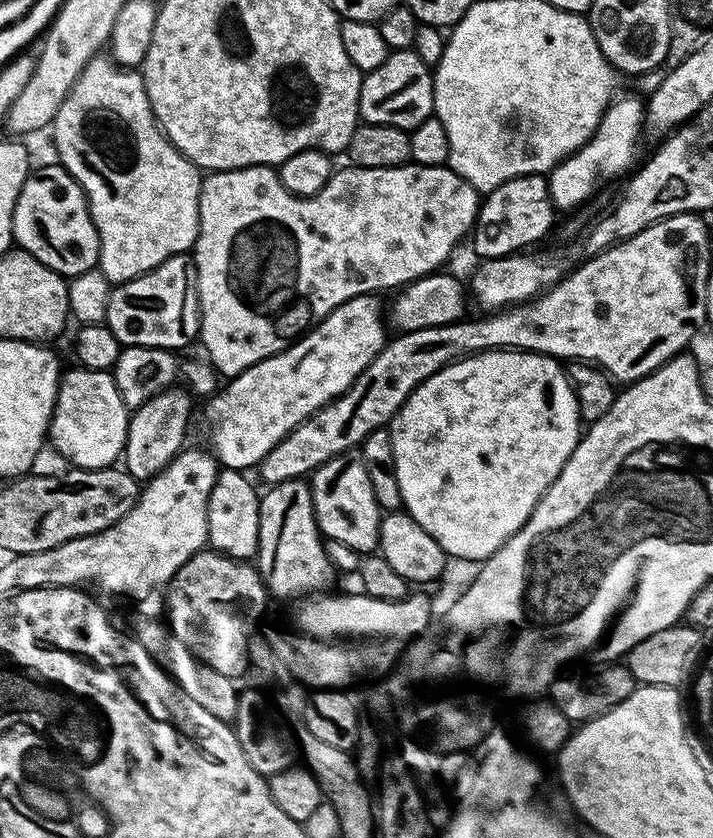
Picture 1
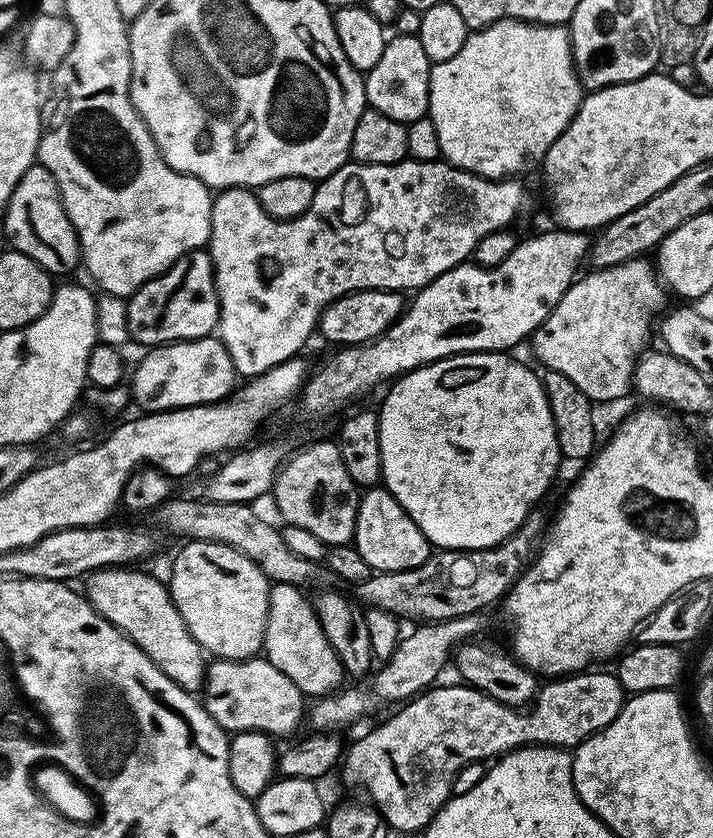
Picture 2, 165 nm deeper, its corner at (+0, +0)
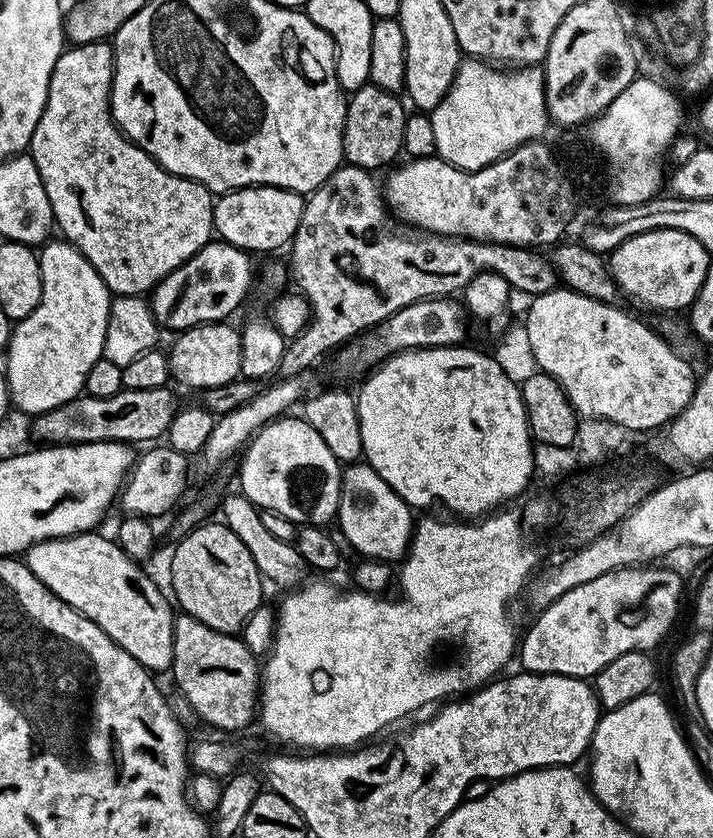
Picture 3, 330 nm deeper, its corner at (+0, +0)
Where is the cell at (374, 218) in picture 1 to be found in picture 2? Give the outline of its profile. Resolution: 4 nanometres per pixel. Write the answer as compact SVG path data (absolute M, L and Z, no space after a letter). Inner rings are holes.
M411 158L391 164L390 166L370 166L349 162L343 164L334 174L330 174L324 180L316 184L314 202L293 220L275 220L273 216L266 214L260 205L259 195L247 188L226 188L215 193L212 201L212 213L210 214L210 234L206 251L212 257L212 268L216 280L216 293L220 303L220 322L218 325L218 338L226 346L230 358L236 367L236 375L240 378L260 376L266 370L278 366L282 362L293 359L296 352L317 331L320 321L320 311L330 302L342 298L351 292L366 290L367 288L386 288L390 292L400 292L404 288L419 290L434 278L438 278L451 268L465 263L471 257L472 251L478 246L483 236L492 232L498 232L512 226L516 215L524 208L528 200L528 192L520 185L516 178L502 180L485 180L483 176L476 176L472 172L464 172L455 168L453 164L440 160L413 160Z

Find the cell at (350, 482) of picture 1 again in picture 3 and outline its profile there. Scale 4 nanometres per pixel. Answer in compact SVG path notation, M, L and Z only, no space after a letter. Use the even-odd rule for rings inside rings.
M285 414L278 420L271 420L261 428L243 449L244 461L240 464L239 491L250 503L260 510L274 512L279 518L290 518L297 526L317 525L328 526L336 520L336 511L340 501L340 461L330 454L330 446L322 442L318 430L310 426L299 415Z

